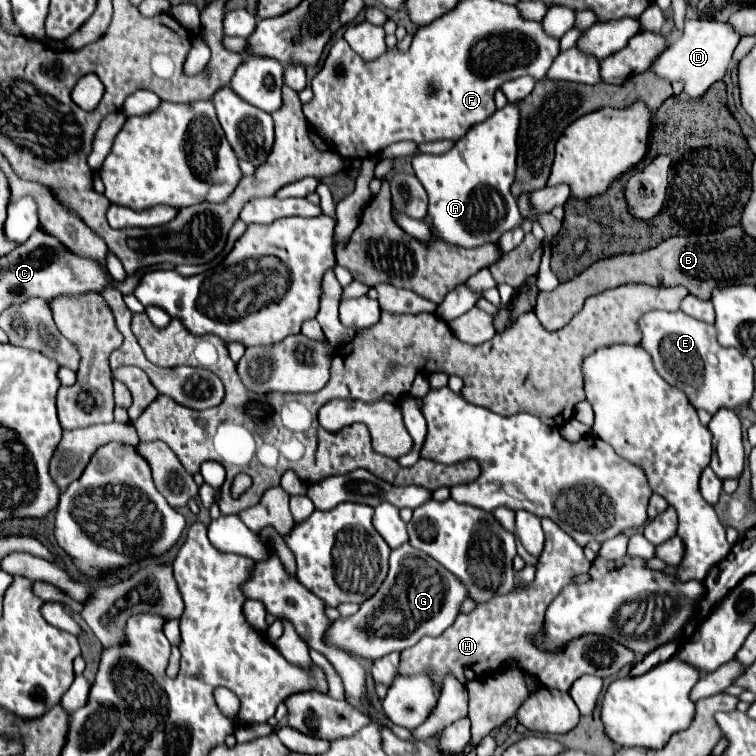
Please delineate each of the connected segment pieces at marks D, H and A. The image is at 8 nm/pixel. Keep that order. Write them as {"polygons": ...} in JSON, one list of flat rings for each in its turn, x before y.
{"polygons":[[[686,20,684,34,676,38,664,54,656,58,656,64,652,64,652,70,658,76,664,76,666,80,684,80,684,92,688,96,702,96,714,82,722,80,728,66,732,52,736,44,740,42,740,34,728,24,718,20]],[[542,518,541,525,546,536,544,549,536,566,536,578,530,586,510,592,506,596,496,596,490,602,478,604,470,614,458,614,454,624,436,638,422,638,416,646,406,648,400,656,400,674,412,676,418,672,430,672,436,688,442,686,442,680,452,672,462,684,476,678,476,668,484,668,484,674,498,670,504,662,516,660,524,672,536,676,536,680,546,688,556,688,568,692,572,682,584,674,608,678,618,674,626,664,634,662,634,652,614,644,612,640,602,640,602,636,582,636,568,644,564,652,538,652,530,644,530,636,538,634,542,628,544,612,550,602,560,594,560,590,570,584,574,574,586,574,590,562,586,560,582,548,562,532,552,520]],[[506,104,488,120,474,124,450,152,440,156,414,156,414,172,430,198,428,214,432,228,442,240,464,248,476,248,486,242,496,242,514,226,526,228,526,222,518,212,516,198,510,194,518,152,518,120,516,104]]]}

